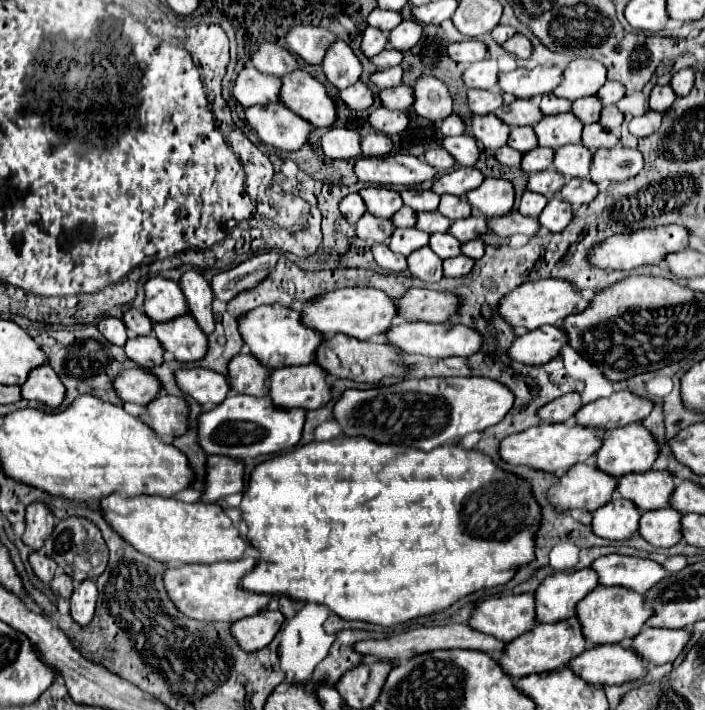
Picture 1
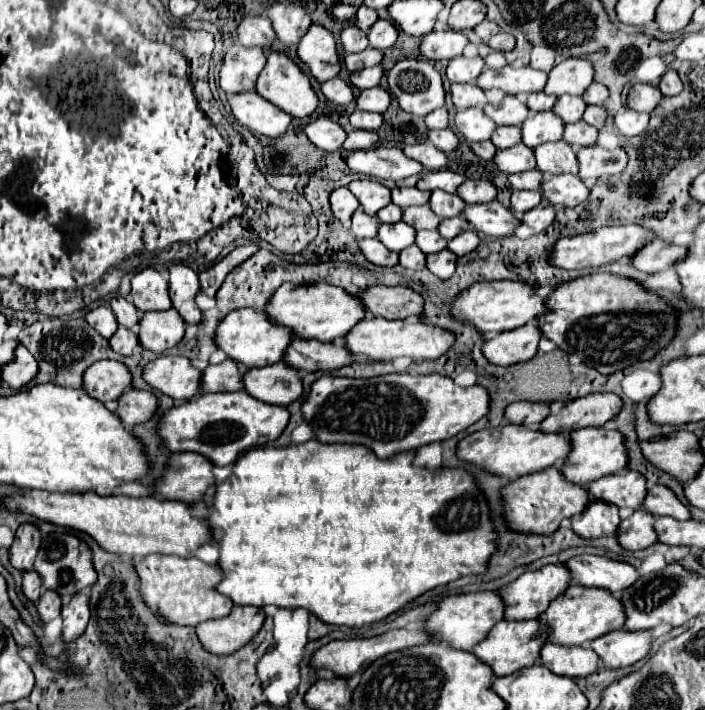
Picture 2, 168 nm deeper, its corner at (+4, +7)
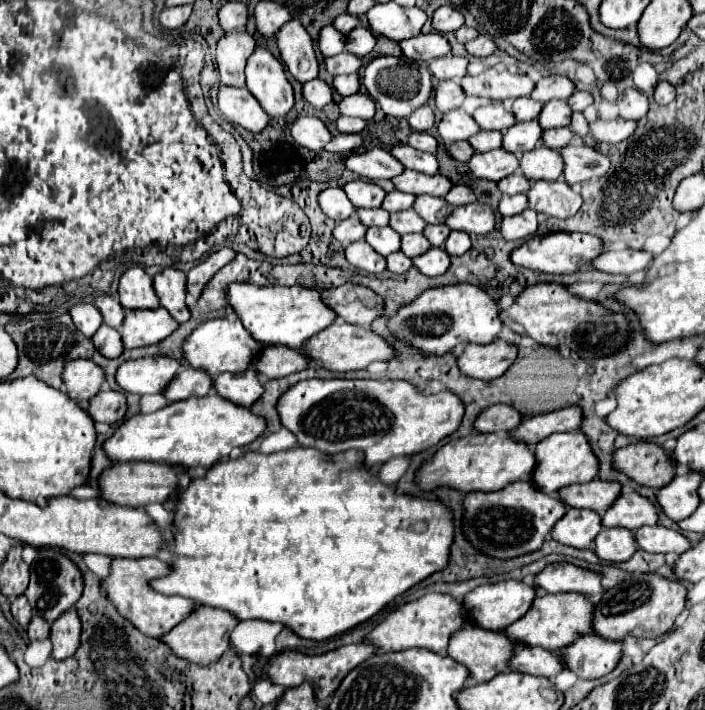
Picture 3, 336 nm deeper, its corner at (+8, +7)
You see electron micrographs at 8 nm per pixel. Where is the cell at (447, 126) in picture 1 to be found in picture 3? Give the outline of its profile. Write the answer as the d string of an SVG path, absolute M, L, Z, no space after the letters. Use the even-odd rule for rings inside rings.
M422 106L416 112L412 112L412 116L408 118L408 122L410 122L412 130L426 132L426 130L430 130L434 126L434 112L432 112L430 106Z

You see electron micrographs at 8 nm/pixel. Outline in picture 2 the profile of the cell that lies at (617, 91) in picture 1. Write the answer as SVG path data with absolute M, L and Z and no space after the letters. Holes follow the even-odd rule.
M592 82L588 90L582 94L582 98L586 104L604 104L604 100L608 98L608 88L598 82Z

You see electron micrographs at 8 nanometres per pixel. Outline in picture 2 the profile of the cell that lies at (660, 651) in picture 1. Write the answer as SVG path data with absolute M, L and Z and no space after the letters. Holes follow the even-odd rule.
M614 630L608 632L606 636L592 640L590 648L598 654L604 668L614 670L642 660L650 652L650 642L652 642L650 630L640 632Z

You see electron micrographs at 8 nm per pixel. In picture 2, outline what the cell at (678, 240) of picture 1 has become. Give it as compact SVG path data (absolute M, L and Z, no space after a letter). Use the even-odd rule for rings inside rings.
M600 228L588 234L578 234L572 238L560 238L548 248L548 264L564 270L582 270L582 268L600 268L604 264L610 264L622 256L632 256L632 252L638 252L640 246L648 240L654 240L652 232L644 232L644 228Z

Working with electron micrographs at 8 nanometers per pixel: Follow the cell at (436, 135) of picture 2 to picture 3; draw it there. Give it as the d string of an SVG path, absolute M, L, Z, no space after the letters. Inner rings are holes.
M412 132L412 136L408 136L408 144L416 150L422 152L436 152L438 150L438 140L426 132Z

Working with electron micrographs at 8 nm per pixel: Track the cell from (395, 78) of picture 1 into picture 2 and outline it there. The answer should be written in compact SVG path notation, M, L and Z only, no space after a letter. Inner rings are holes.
M372 66L372 68L364 68L364 70L358 70L358 72L352 72L348 82L358 90L366 90L366 88L378 86L380 78L382 78L382 66Z

